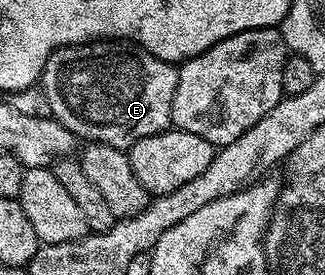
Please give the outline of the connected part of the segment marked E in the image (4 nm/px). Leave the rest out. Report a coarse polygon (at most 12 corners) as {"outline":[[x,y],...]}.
{"outline":[[132,41],[46,60],[49,116],[128,151],[171,128],[177,64]]}

